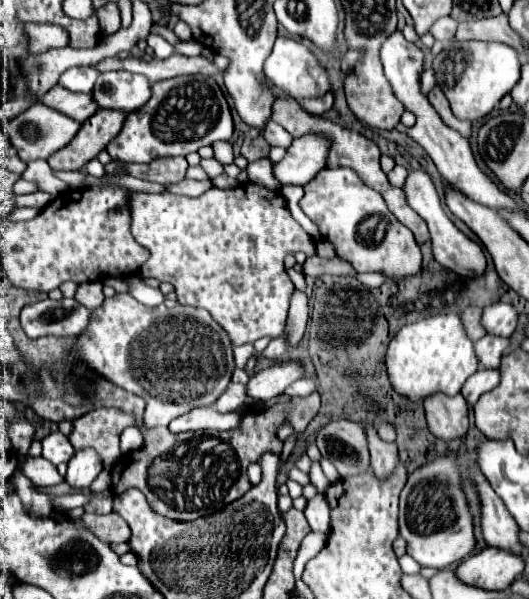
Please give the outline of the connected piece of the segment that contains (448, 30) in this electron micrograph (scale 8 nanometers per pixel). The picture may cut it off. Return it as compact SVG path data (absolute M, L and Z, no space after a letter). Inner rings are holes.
M443 17L433 25L431 35L437 41L451 41L455 37L455 31L457 31L457 21L453 17Z

